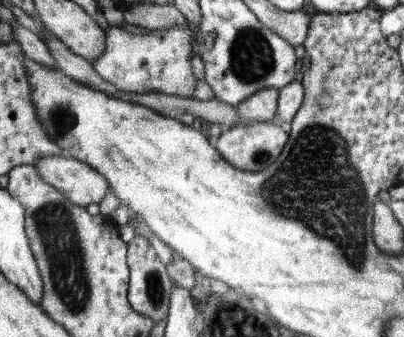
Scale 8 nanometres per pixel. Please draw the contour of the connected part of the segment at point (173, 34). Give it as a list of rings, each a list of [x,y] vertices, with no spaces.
[[[110,26],[106,32],[106,48],[101,57],[93,62],[96,72],[106,81],[114,84],[124,92],[148,93],[158,91],[166,94],[190,97],[194,95],[196,78],[192,72],[192,52],[198,46],[198,35],[191,26],[172,26],[168,29],[150,30],[148,34],[135,35],[124,30],[124,28]]]

